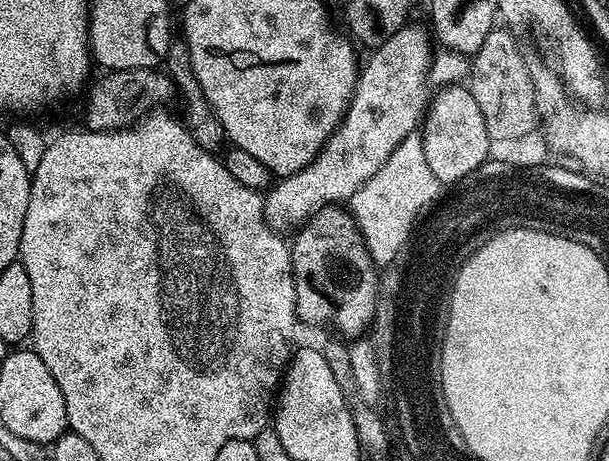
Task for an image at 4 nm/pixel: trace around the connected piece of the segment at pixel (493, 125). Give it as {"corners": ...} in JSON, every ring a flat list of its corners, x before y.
{"corners":[[494,28,488,39,484,39,480,51,472,54,468,74,470,94,480,106,480,115,484,115,484,125,488,127,491,141,518,140,535,132,540,125,538,95,534,92,535,74,530,74,526,57,512,35,514,33,503,28]]}

